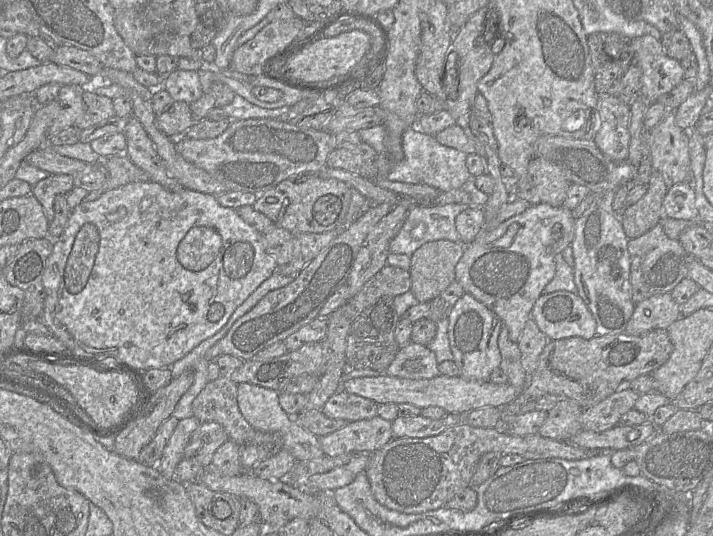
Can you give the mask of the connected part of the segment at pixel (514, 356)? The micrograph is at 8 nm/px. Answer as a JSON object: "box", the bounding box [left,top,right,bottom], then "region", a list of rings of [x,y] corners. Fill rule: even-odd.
{"box":[498,325,529,389],"region":[[[502,325],[499,331],[498,348],[501,355],[501,370],[507,375],[508,383],[520,389],[524,389],[529,377],[521,365],[521,353],[518,344],[509,338],[507,328]]]}

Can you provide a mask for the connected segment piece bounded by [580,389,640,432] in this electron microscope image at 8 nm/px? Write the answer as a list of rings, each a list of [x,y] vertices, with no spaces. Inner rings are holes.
[[[631,389],[618,390],[598,404],[583,409],[580,417],[582,429],[603,432],[613,428],[625,413],[634,408],[639,396]]]

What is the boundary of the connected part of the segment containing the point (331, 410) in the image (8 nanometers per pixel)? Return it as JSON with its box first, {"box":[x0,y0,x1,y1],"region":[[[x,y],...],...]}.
{"box":[322,391,378,422],"region":[[[337,391],[322,407],[329,418],[343,419],[347,422],[368,420],[378,415],[378,404],[370,399],[346,391]]]}

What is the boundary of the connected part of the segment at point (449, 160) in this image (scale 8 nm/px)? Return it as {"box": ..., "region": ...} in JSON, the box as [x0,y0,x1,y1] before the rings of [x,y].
{"box":[387,127,472,192],"region":[[[417,127],[408,128],[402,137],[404,159],[393,165],[387,179],[407,184],[425,184],[440,192],[460,189],[472,178],[466,166],[467,154],[440,144],[434,136],[424,134]]]}

